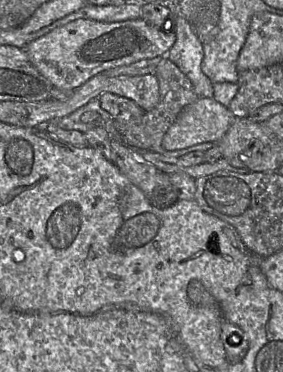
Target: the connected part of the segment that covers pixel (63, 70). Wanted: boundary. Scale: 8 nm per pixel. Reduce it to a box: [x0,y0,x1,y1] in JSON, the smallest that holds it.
[24,19,175,90]

